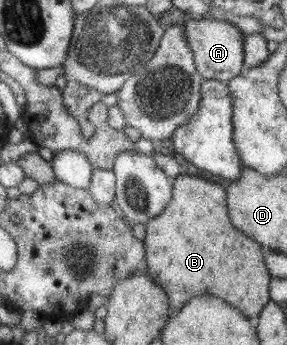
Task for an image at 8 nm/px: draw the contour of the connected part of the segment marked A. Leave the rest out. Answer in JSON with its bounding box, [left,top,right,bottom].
[183,18,244,83]

